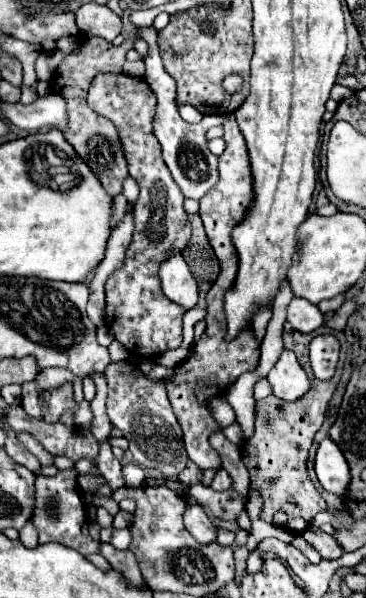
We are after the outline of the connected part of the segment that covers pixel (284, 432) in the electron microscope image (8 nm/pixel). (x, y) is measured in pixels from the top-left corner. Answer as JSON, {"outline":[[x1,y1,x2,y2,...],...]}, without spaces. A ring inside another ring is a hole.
{"outline":[[337,370,337,374,327,382,315,380,309,394,295,402,285,402,273,394,259,400,255,404,255,434,241,448,241,458,251,474,251,484,255,484,265,498,261,514,263,520,271,522,273,512,283,510,289,516,287,530,291,530,293,534,301,534,303,530,307,530,311,526,313,516,327,508,323,496,317,492,317,488,307,476,307,452,313,444,315,432,325,420,327,404,335,392,339,376,341,372]]}

